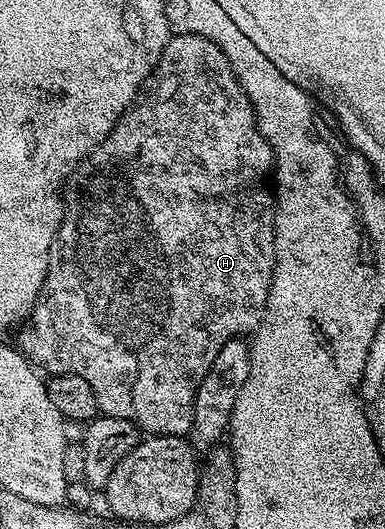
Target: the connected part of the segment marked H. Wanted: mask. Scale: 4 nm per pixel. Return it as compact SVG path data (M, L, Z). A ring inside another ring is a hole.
M171 34L168 45L164 49L164 53L160 57L156 69L150 74L150 78L146 80L146 86L142 88L138 98L135 99L128 110L122 114L120 121L114 126L112 133L106 140L104 140L93 153L87 155L66 179L62 192L62 220L58 226L56 237L52 241L50 260L48 261L48 269L46 270L46 280L42 282L42 292L38 294L38 299L30 311L30 318L21 324L20 330L17 332L19 335L16 343L22 354L30 360L35 368L41 369L43 372L48 371L46 373L49 373L51 376L76 374L77 377L82 377L85 381L88 381L88 384L92 387L92 393L95 394L95 401L98 402L98 409L101 414L132 421L138 426L139 432L145 433L150 437L155 435L185 436L192 425L196 389L200 389L200 381L204 381L204 373L208 373L208 369L212 369L212 361L216 361L216 353L220 353L220 349L224 349L224 345L229 339L246 337L251 333L257 332L259 325L262 324L262 316L266 313L268 297L270 296L270 286L272 285L272 277L274 276L273 169L274 154L270 148L270 142L260 133L258 123L254 119L254 107L250 103L250 98L244 93L244 89L238 80L238 75L232 69L228 57L224 57L221 49L219 49L215 43L208 41L204 37L200 37L199 35Z

